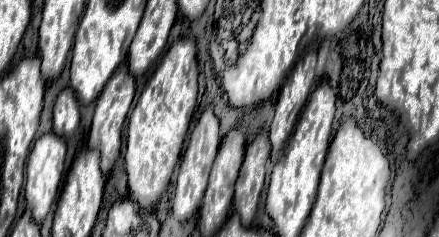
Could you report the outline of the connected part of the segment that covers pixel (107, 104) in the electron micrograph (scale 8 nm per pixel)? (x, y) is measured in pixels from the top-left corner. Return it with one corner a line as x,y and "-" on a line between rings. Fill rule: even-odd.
122,63
114,75
108,79
108,83
104,85
98,101
96,101
96,111
94,111
94,119
92,119
92,127
90,127
90,137
88,137
88,145
90,147
98,147
102,151
102,173
108,175
114,161
118,159
120,155
120,143
122,143
122,125
124,125
124,119
126,119
126,113
130,109
130,103
132,103
132,97
134,97
134,91
136,91
136,83
134,83
134,77
130,75
126,63

